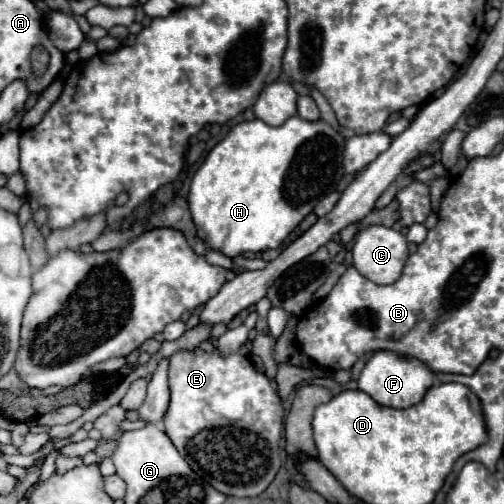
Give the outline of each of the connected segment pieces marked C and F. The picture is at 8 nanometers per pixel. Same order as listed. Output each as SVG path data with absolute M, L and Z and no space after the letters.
M372 225L358 233L352 249L354 267L376 285L400 279L408 259L408 243L400 231Z
M378 351L364 365L364 369L358 377L358 389L368 393L376 403L380 403L384 407L406 409L406 407L412 407L422 401L424 393L432 387L432 381L434 381L434 373L422 361L412 361L412 359L404 359L396 353Z

